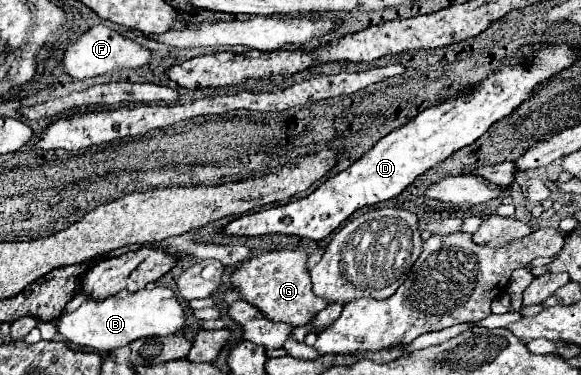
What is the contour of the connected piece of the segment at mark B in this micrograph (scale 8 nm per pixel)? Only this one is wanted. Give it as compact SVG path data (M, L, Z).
M150 287L136 293L118 293L108 297L102 303L94 299L84 301L76 311L64 313L58 319L58 331L66 337L66 341L94 349L94 351L114 351L118 347L130 345L140 337L154 335L174 335L186 329L186 309L176 299L170 287Z

